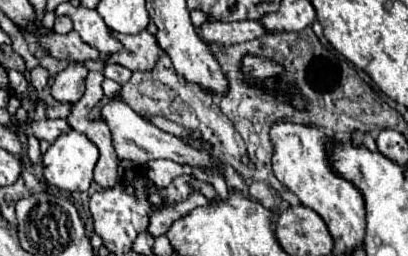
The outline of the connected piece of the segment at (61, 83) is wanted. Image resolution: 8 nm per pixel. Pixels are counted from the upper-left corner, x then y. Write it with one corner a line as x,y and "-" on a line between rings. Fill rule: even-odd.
81,64
69,66
63,72
59,72
51,84
53,98
57,102
75,104
85,92
85,76
87,76
87,68

